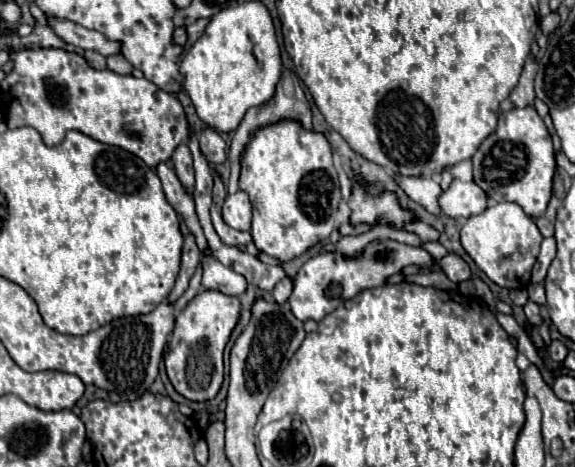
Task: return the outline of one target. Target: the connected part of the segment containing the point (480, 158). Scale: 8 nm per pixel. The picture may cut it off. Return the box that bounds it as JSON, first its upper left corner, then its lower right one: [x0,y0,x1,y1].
[473,107,555,217]

